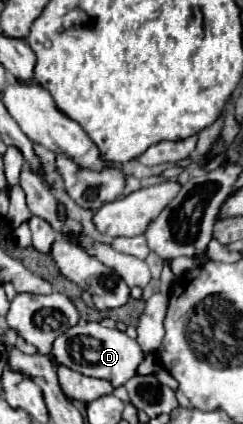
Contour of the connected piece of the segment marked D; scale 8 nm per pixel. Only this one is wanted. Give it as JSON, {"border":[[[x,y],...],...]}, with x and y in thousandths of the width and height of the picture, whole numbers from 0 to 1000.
{"border":[[[325,759],[317,769],[284,774],[226,802],[210,835],[235,858],[267,858],[292,873],[374,892],[440,896],[465,915],[490,915],[531,892],[547,892],[564,882],[564,863],[597,844],[580,816],[556,802],[539,802],[514,783],[432,774],[407,759]]]}

